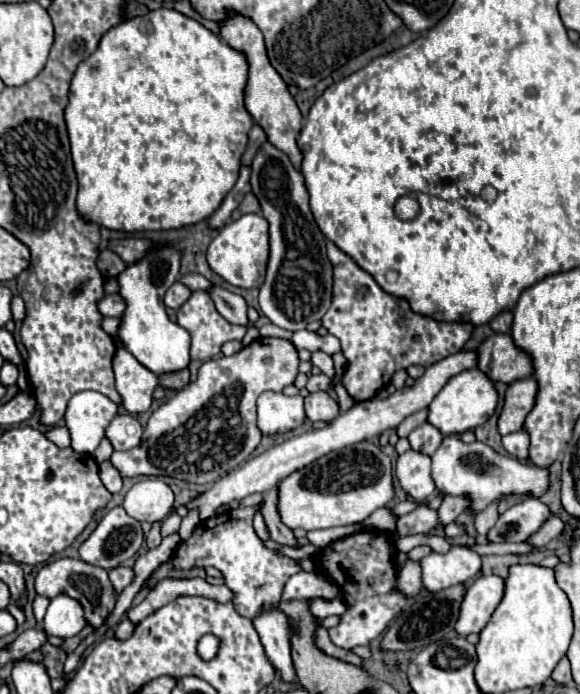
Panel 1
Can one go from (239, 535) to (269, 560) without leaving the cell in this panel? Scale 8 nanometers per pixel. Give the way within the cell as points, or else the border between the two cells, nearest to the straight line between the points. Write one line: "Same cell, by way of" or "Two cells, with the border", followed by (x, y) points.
Same cell, by way of (257, 548)

